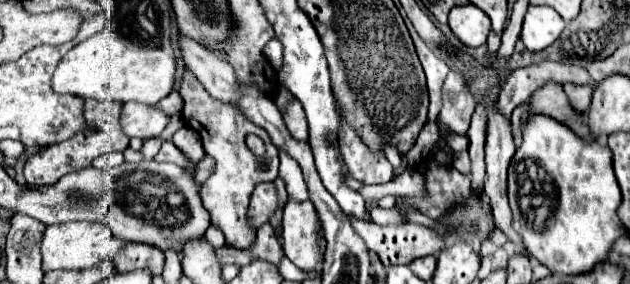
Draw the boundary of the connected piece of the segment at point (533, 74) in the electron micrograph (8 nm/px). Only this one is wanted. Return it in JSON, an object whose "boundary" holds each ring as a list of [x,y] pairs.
{"boundary":[[[540,62],[526,68],[512,70],[500,90],[498,110],[506,116],[512,114],[516,106],[520,106],[526,98],[530,98],[540,86],[546,82],[558,82],[558,84],[590,84],[594,86],[594,80],[582,66],[572,66],[564,62]]]}

